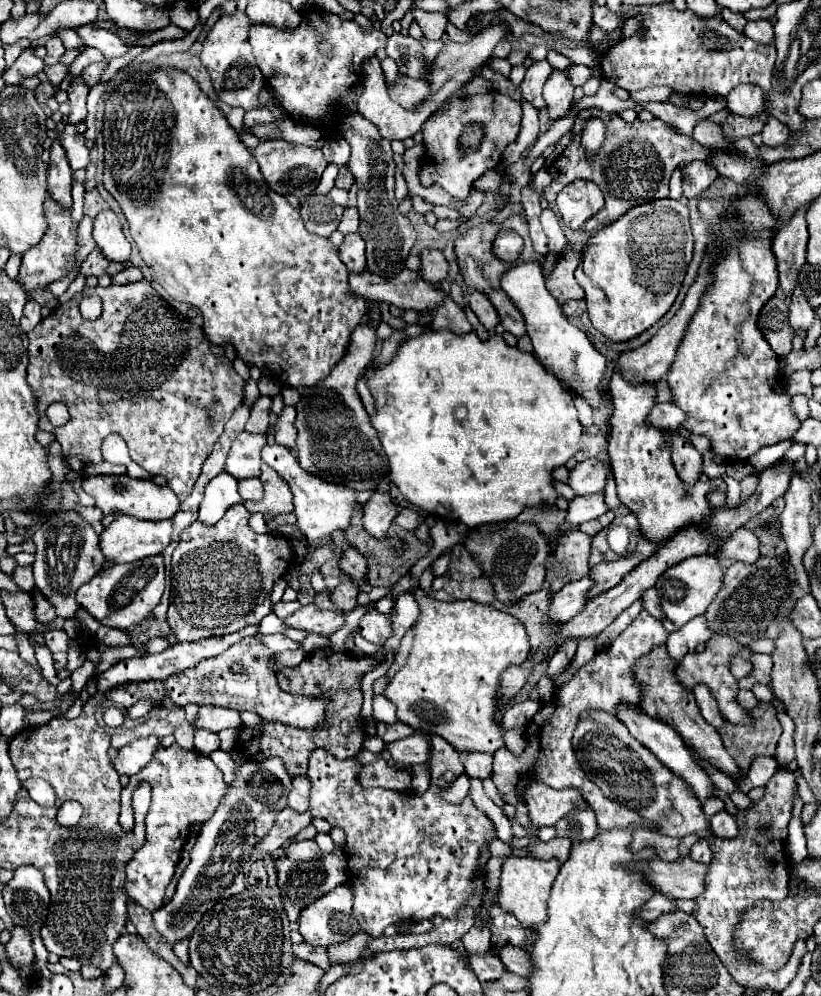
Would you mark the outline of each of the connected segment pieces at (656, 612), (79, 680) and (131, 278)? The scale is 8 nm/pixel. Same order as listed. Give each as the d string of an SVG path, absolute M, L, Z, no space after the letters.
M655 588L643 592L641 602L643 602L643 610L647 610L651 616L663 620L663 610L659 610L659 598L657 598L657 590Z
M86 660L83 665L71 673L72 687L78 697L86 682L95 675L96 665Z
M125 266L119 274L115 274L115 276L111 278L111 282L113 282L113 284L123 286L123 284L139 282L141 278L143 278L143 274L141 274L141 270L139 270L139 268L135 268L135 266Z

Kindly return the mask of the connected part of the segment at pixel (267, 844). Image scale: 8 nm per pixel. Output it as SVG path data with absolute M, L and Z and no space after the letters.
M281 810L277 814L277 820L275 820L275 826L271 828L271 832L259 840L255 844L255 850L263 852L263 854L271 854L275 850L279 850L283 844L287 844L289 840L295 838L295 834L309 826L311 824L311 814L291 814L291 810Z

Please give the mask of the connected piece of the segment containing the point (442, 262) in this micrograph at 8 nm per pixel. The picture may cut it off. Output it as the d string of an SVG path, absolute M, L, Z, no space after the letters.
M423 250L421 252L421 266L423 266L425 282L431 282L431 284L441 282L449 270L449 264L439 250Z

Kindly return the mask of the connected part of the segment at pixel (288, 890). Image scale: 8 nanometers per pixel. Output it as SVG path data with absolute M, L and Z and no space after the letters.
M301 840L301 842L291 842L285 848L285 856L283 858L279 856L275 860L275 870L277 870L277 886L281 890L283 908L287 912L287 918L289 922L297 922L299 910L303 910L303 906L309 906L317 898L321 898L323 894L331 892L333 888L345 882L347 858L341 848L333 852L321 852L315 846L315 840Z

